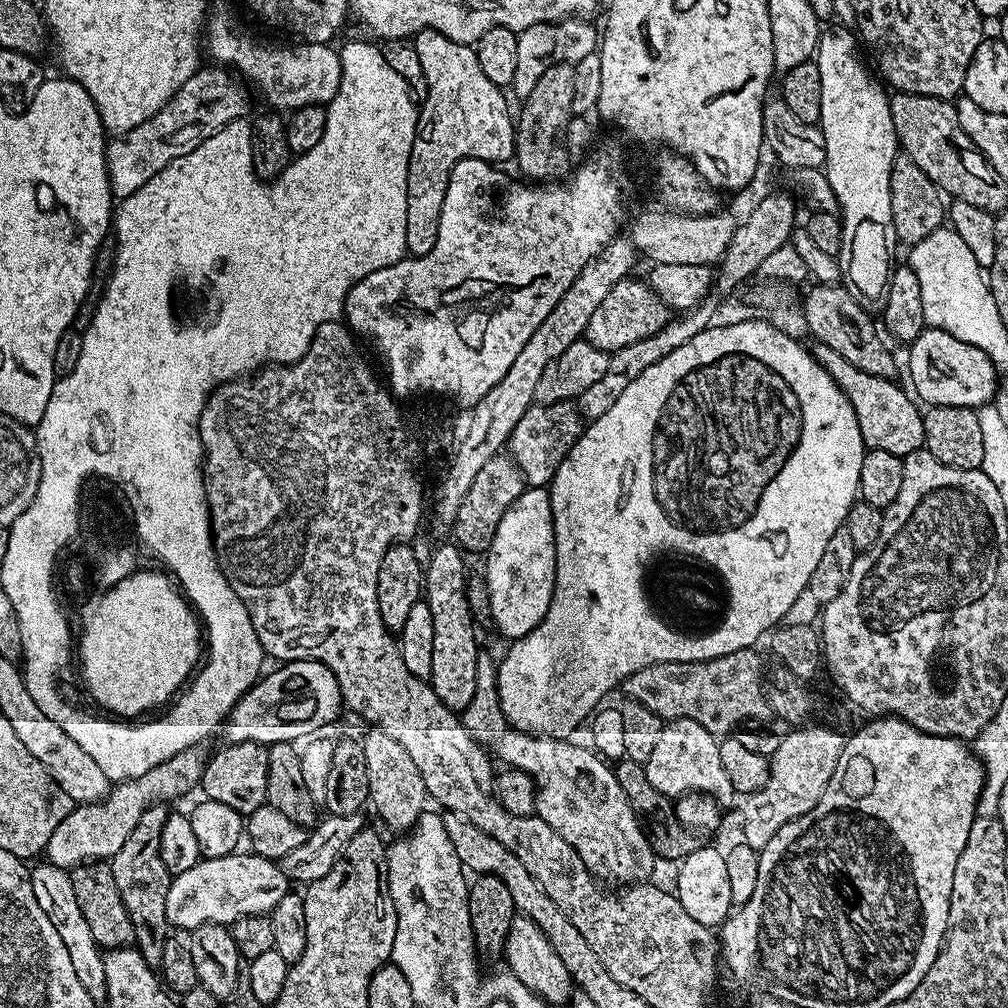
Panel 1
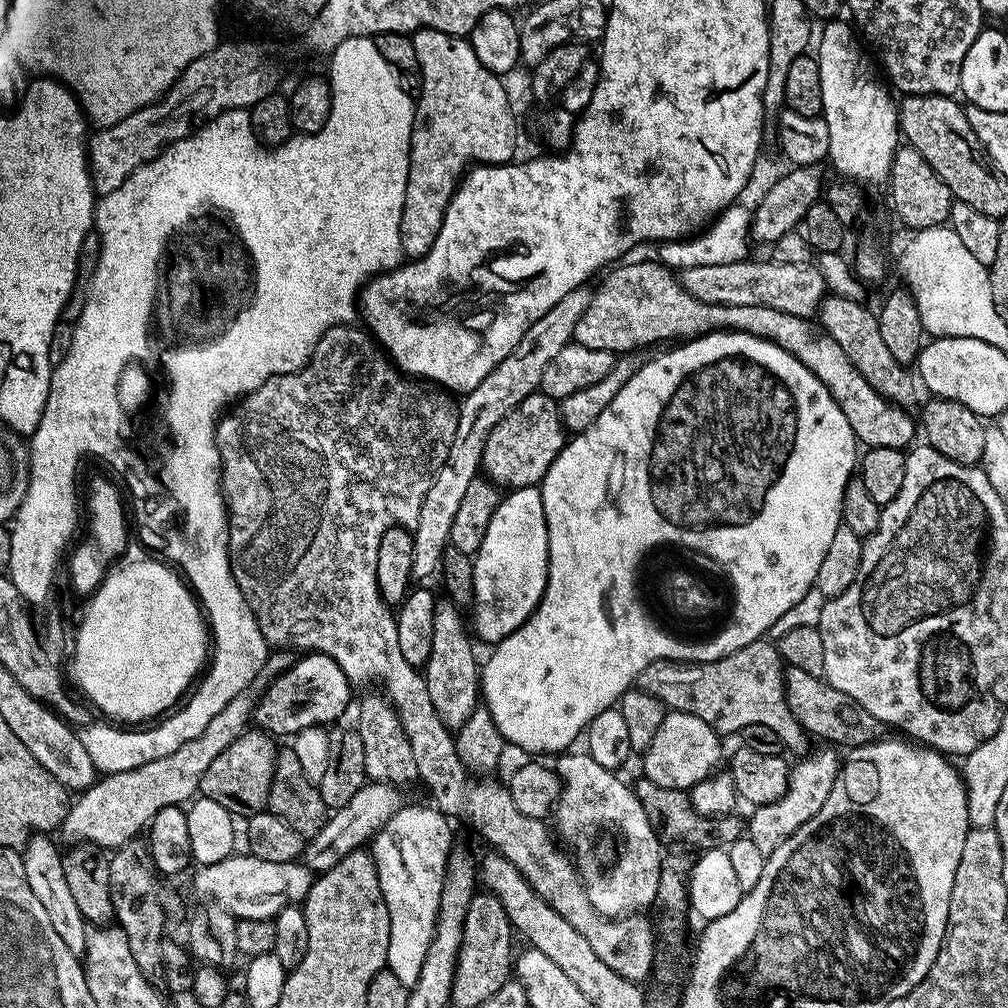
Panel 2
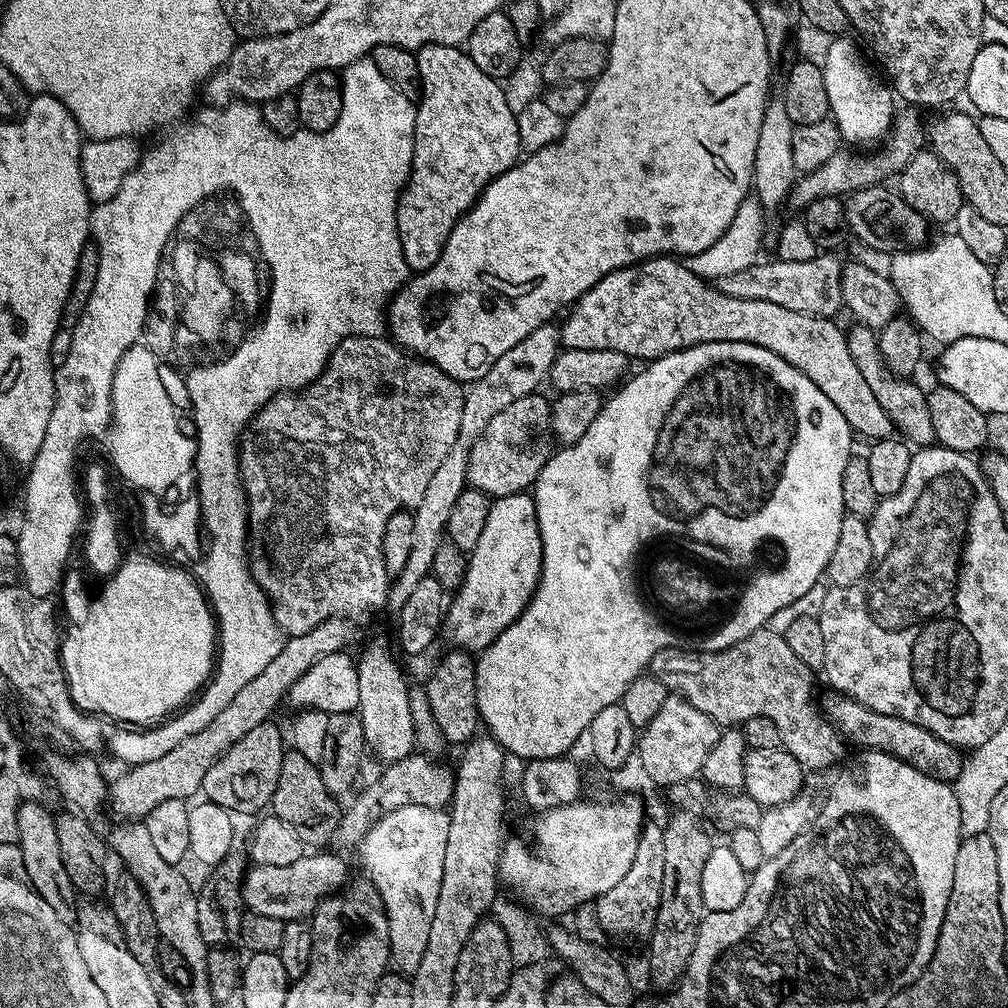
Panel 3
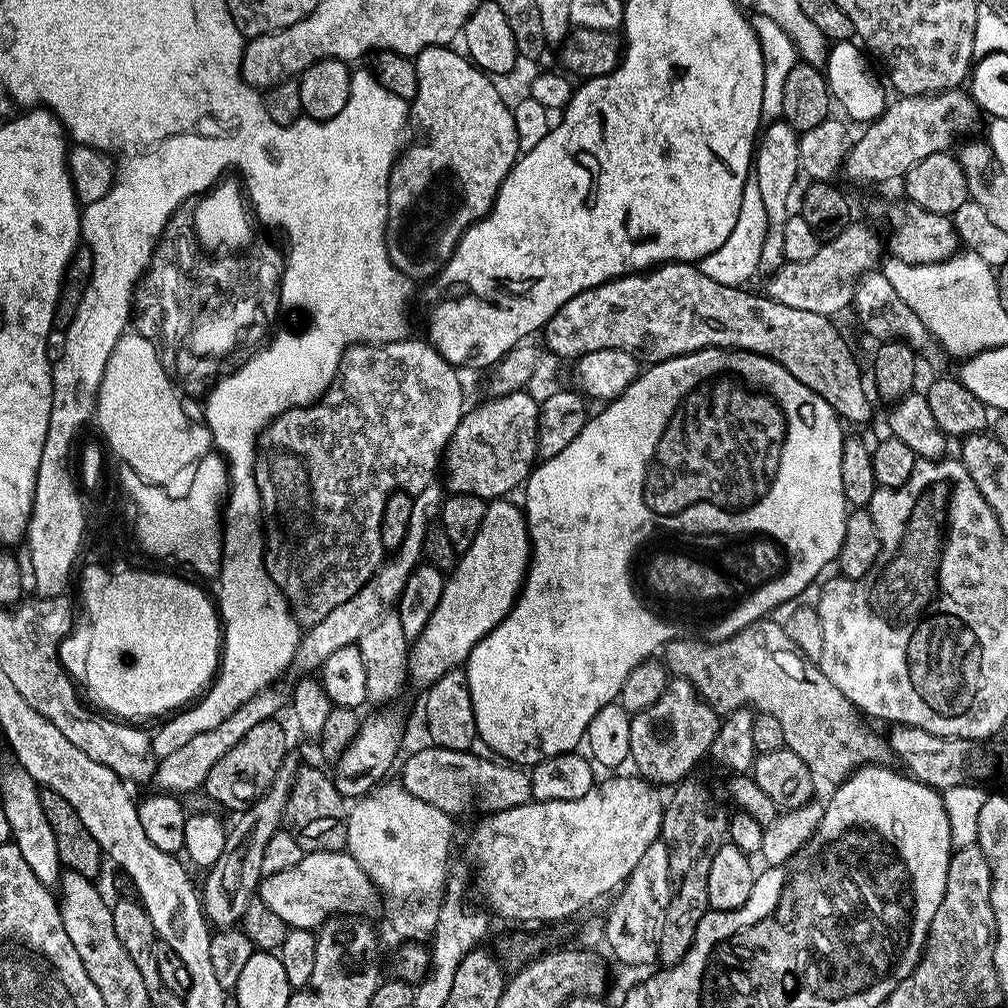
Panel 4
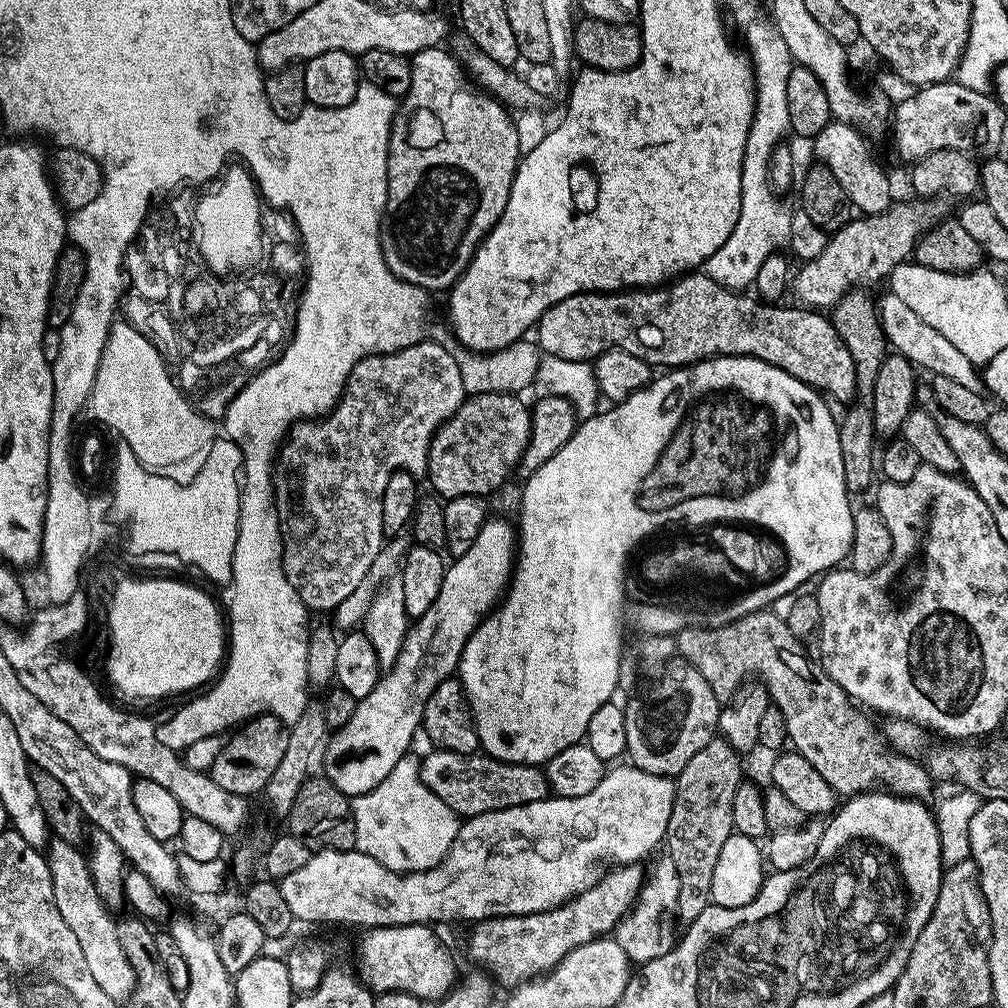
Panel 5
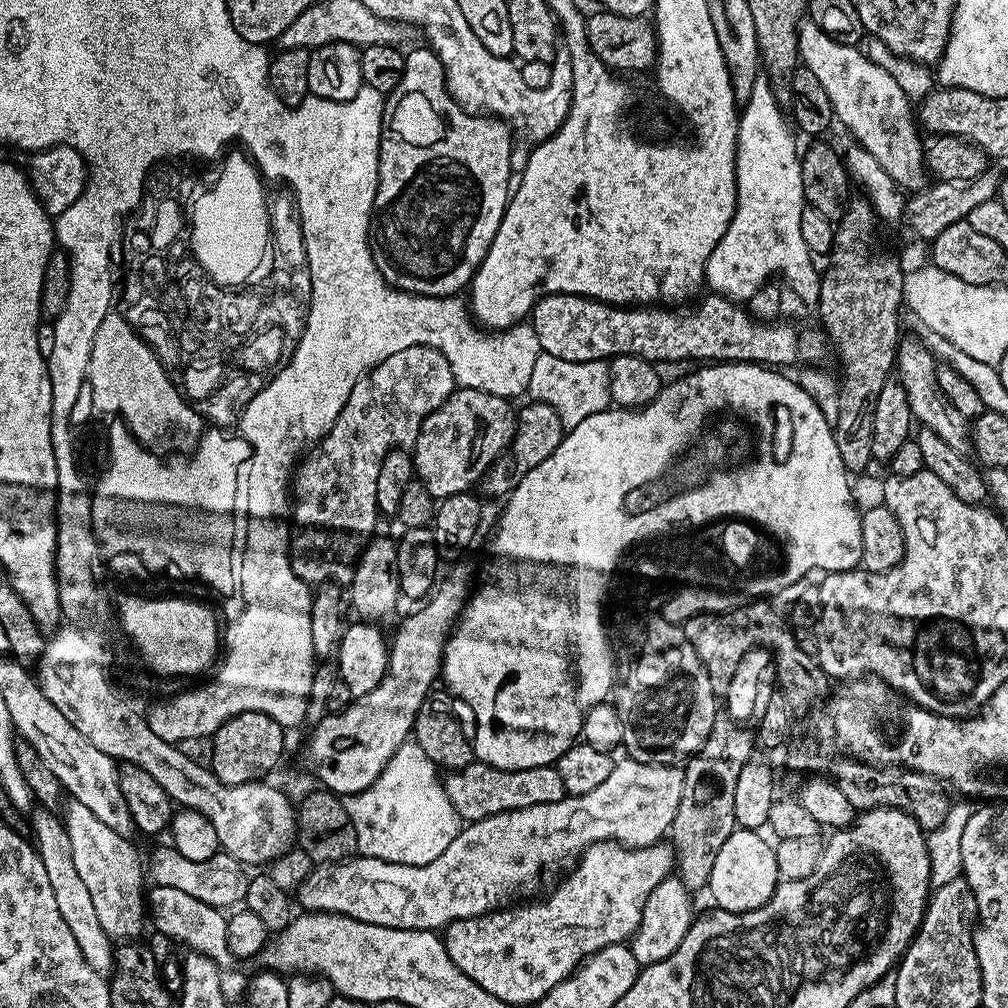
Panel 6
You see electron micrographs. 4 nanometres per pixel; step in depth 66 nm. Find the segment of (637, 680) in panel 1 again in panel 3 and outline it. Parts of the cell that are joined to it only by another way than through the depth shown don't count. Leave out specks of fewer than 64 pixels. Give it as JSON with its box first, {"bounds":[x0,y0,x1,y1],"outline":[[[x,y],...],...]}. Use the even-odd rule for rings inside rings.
{"bounds":[650,626,844,770],"outline":[[[767,626],[717,652],[689,652],[684,646],[658,650],[650,674],[690,702],[694,710],[702,710],[717,726],[740,726],[750,718],[770,718],[778,726],[784,751],[794,754],[806,770],[828,768],[844,756],[844,737],[813,703],[813,669],[794,658],[794,650],[786,646],[783,635],[772,633]]]}

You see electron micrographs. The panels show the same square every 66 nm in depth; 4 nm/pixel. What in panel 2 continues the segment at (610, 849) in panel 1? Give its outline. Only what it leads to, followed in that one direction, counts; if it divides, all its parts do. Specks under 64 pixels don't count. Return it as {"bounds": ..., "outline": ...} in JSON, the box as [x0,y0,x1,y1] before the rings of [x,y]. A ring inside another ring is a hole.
{"bounds":[554,751,666,918],"outline":[[[569,751],[561,755],[554,769],[560,778],[563,788],[560,799],[554,805],[555,827],[560,827],[559,835],[572,840],[572,844],[580,852],[588,852],[592,848],[591,836],[599,828],[617,828],[620,840],[624,845],[620,848],[620,857],[616,865],[608,872],[605,880],[591,889],[592,905],[604,916],[619,918],[643,913],[644,908],[654,904],[660,885],[660,867],[666,855],[662,847],[662,837],[656,827],[646,818],[642,810],[642,802],[638,802],[635,791],[619,780],[617,773],[606,766],[598,766],[587,751]]]}

